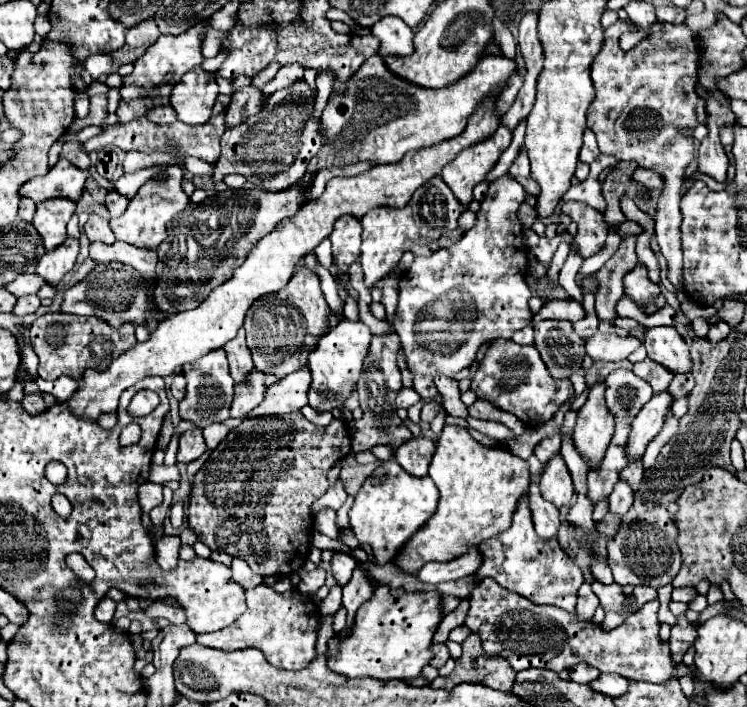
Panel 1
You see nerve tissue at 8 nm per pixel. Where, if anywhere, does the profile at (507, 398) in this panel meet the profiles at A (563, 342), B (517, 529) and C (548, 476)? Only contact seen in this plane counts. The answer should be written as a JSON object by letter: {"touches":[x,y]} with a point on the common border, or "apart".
{"A":{"touches":[547,365]},"B":"apart","C":"apart"}

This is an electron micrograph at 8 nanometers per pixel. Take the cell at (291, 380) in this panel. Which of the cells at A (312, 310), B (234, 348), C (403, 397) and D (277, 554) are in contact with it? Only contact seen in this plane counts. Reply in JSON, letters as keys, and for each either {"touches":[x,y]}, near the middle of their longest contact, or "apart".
{"A":{"touches":[293,371]},"B":"apart","C":"apart","D":{"touches":[273,415]}}

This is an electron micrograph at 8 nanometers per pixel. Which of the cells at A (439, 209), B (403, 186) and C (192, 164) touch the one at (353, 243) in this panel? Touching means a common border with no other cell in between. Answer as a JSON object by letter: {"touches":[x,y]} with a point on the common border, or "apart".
{"A":{"touches":[360,239]},"B":{"touches":[339,217]},"C":"apart"}

